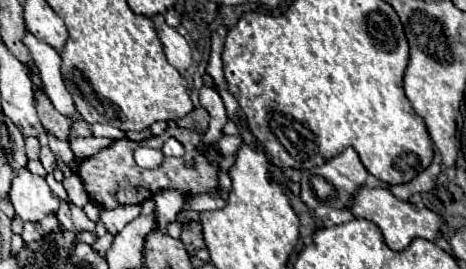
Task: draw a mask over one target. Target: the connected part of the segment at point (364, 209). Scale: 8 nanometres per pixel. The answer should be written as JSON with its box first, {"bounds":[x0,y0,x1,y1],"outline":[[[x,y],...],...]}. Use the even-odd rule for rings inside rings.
{"bounds":[350,186,442,250],"outline":[[[360,186],[358,192],[352,196],[350,212],[356,218],[364,218],[364,220],[374,222],[380,228],[380,232],[382,232],[382,236],[384,236],[384,240],[386,240],[386,244],[388,244],[390,250],[404,250],[414,238],[434,240],[436,234],[440,232],[438,228],[442,226],[442,220],[432,210],[428,210],[428,208],[416,208],[410,202],[402,202],[402,200],[394,198],[390,190],[384,190],[384,188]]]}

